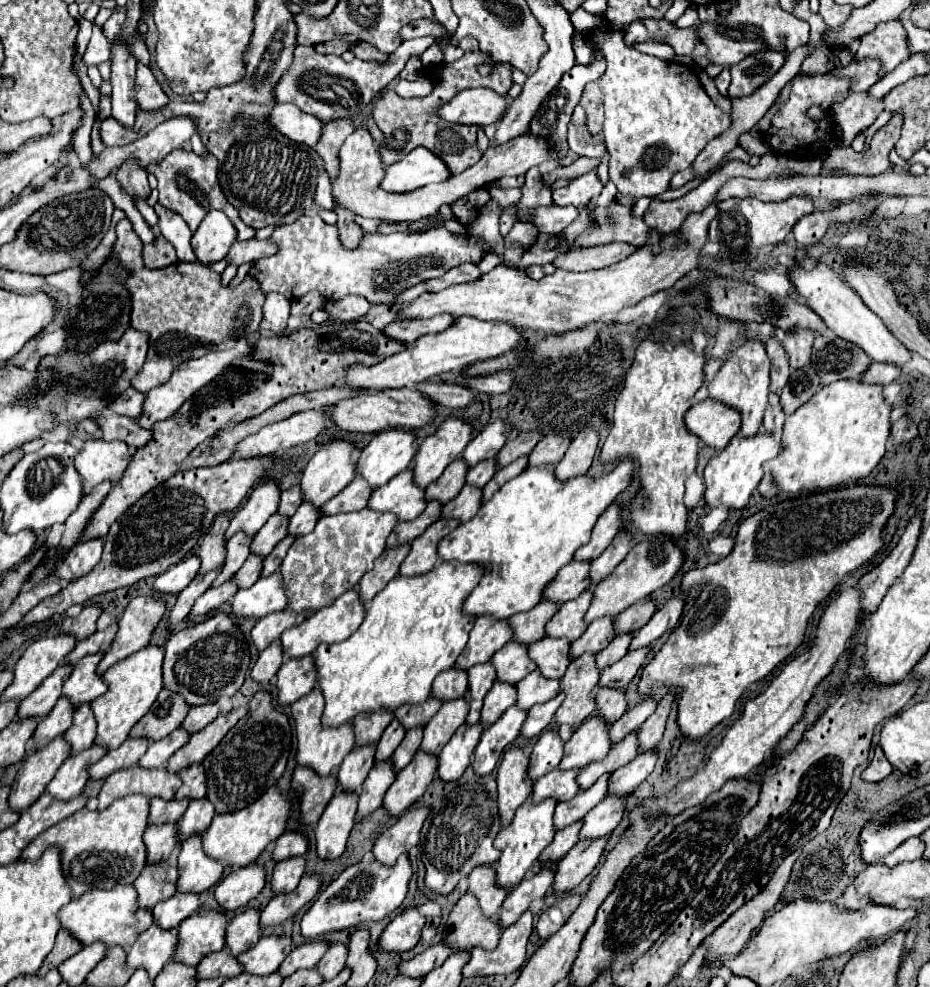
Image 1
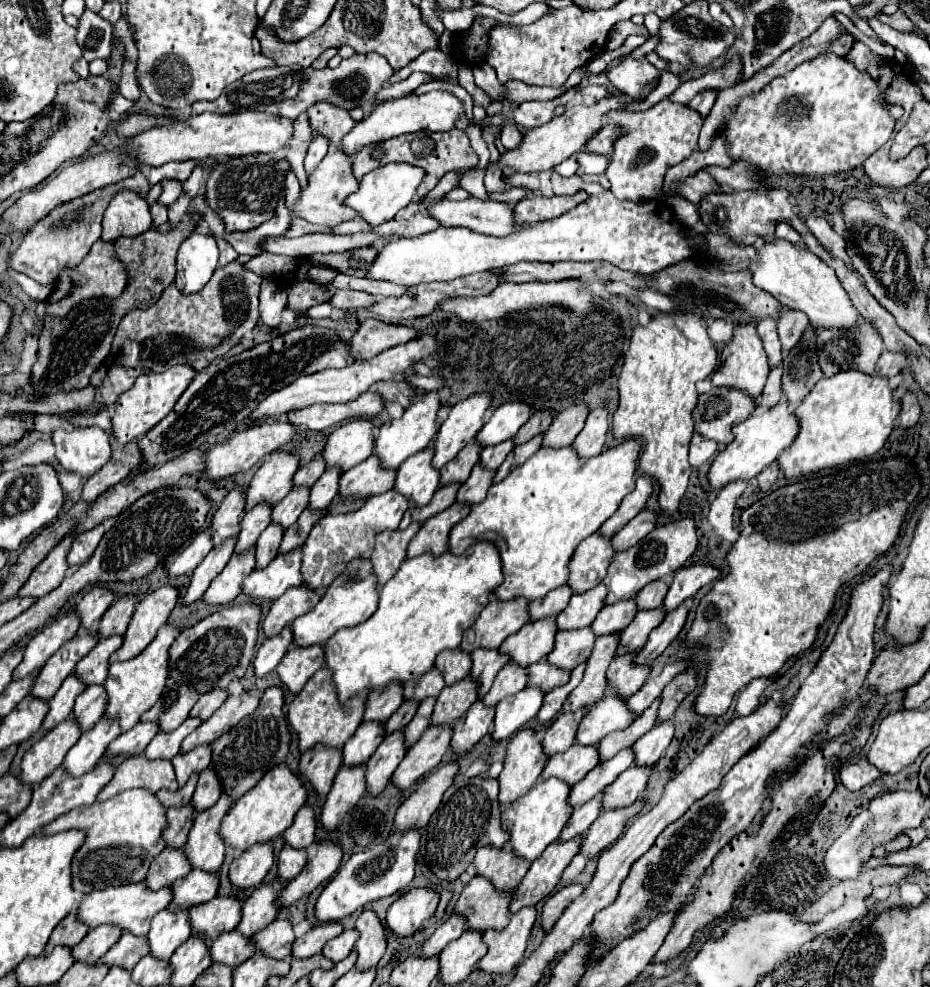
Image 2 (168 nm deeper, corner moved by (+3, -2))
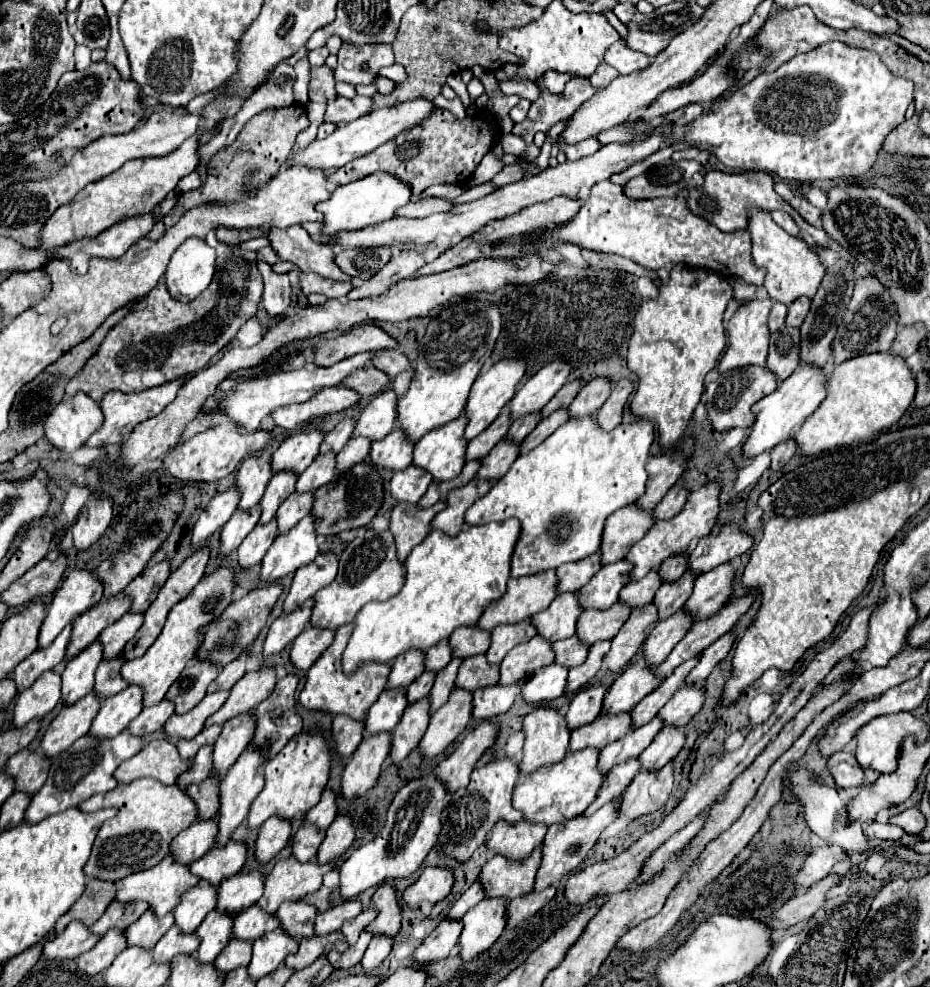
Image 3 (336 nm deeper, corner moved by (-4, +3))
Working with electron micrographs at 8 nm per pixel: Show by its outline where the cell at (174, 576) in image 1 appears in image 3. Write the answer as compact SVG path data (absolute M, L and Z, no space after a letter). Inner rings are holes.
M231 487L229 491L213 497L211 503L207 505L207 509L199 515L199 519L195 523L191 545L195 549L205 545L207 539L213 533L217 533L229 521L229 517L237 511L237 503L239 503L239 493L235 491L235 487Z

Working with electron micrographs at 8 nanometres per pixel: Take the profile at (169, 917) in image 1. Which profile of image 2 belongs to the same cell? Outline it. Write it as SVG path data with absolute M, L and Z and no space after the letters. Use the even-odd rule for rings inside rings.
M194 868L188 876L172 884L174 900L170 902L170 908L172 910L192 908L202 902L208 902L210 898L216 896L218 886L220 886L218 872L204 872L204 870Z

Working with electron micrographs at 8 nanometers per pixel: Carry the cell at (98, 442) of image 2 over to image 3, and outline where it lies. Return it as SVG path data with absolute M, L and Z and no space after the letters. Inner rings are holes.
M77 393L73 399L63 399L45 421L45 437L65 453L81 449L91 433L103 425L103 411L91 397Z

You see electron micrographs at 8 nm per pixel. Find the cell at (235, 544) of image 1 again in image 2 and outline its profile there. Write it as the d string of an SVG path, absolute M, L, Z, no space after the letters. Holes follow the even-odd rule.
M260 502L258 506L254 506L244 514L236 542L236 552L244 552L246 548L256 544L260 532L270 524L270 514L272 514L272 506L268 506L268 502Z

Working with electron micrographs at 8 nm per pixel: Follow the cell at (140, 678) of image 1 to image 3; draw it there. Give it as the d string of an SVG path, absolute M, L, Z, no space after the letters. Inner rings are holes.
M221 567L213 575L207 575L205 579L201 579L197 583L197 587L193 589L193 593L189 593L187 599L179 601L169 611L167 623L165 623L161 635L147 649L147 653L139 659L131 659L131 661L123 663L121 677L123 677L123 681L127 681L127 685L139 685L143 689L143 707L157 705L165 697L167 689L181 675L187 661L191 661L195 657L195 651L201 643L199 629L203 625L211 623L215 617L219 617L219 613L225 611L225 607L233 601L233 589L235 589L233 569L229 569L229 567Z

